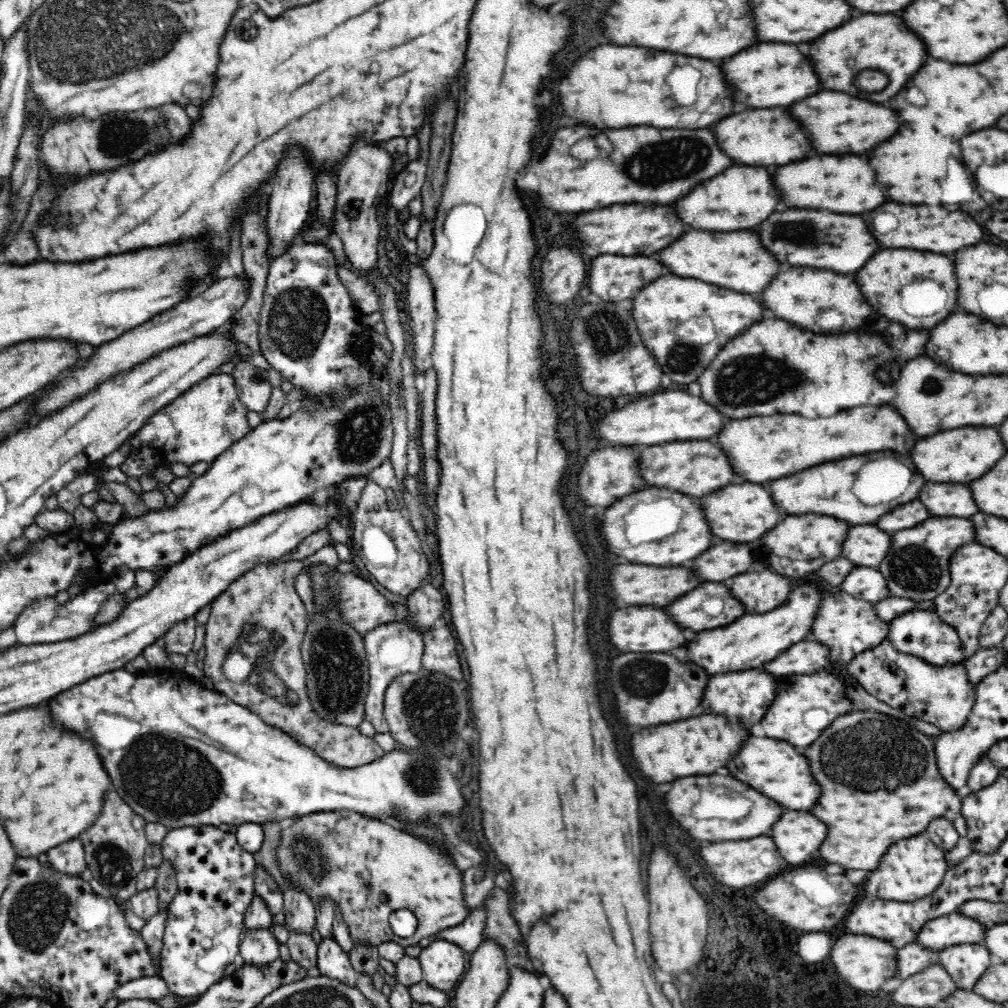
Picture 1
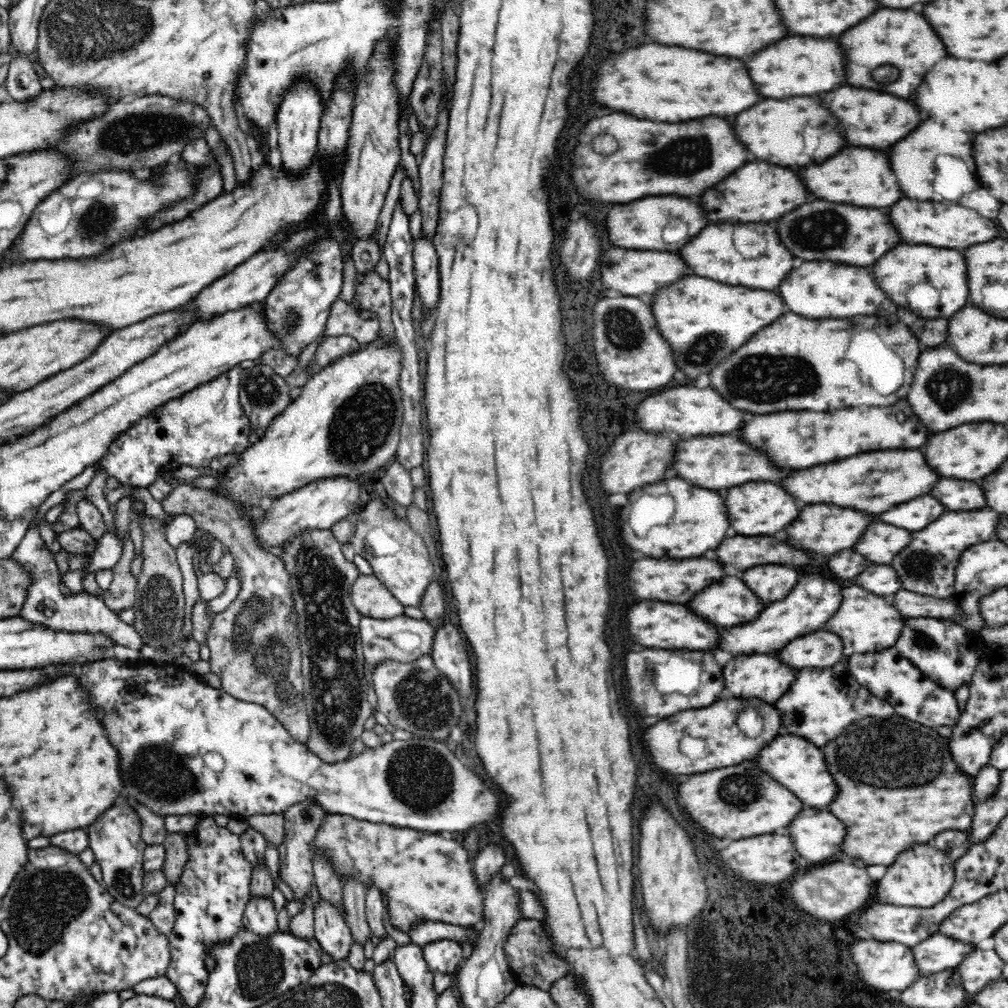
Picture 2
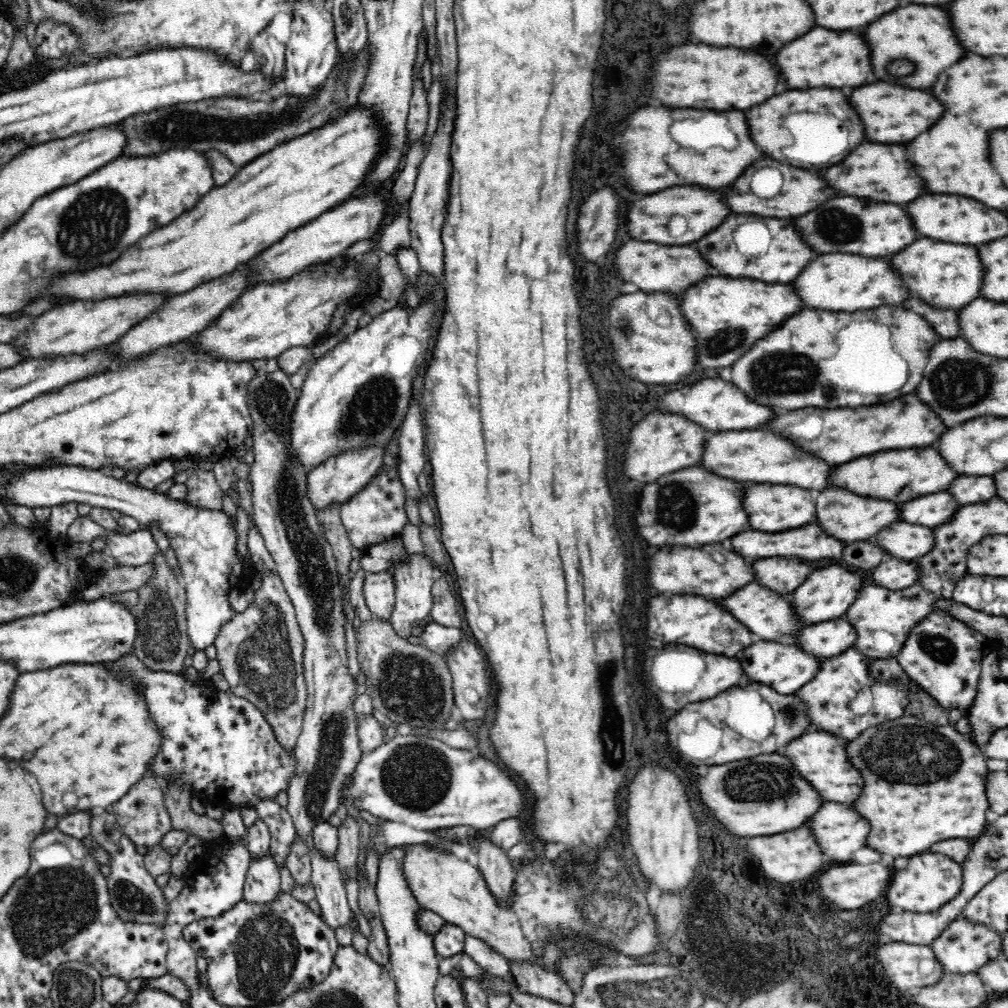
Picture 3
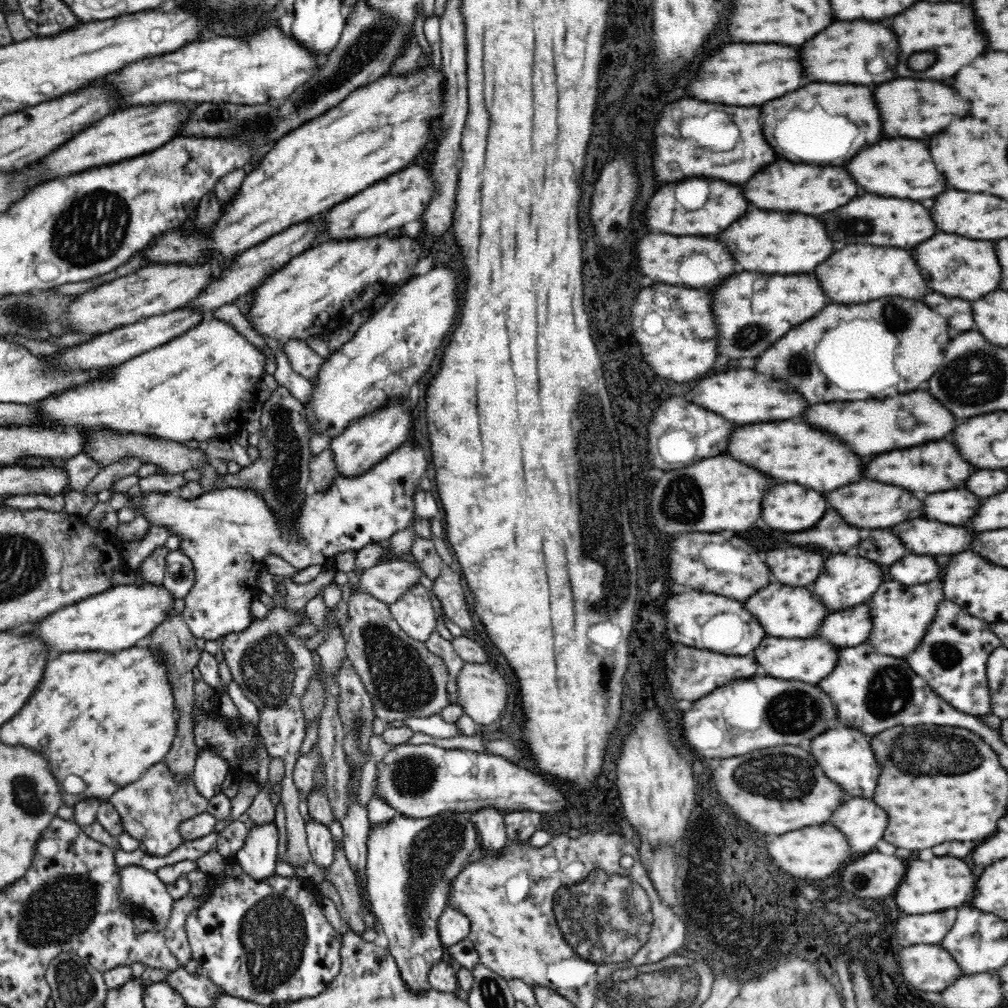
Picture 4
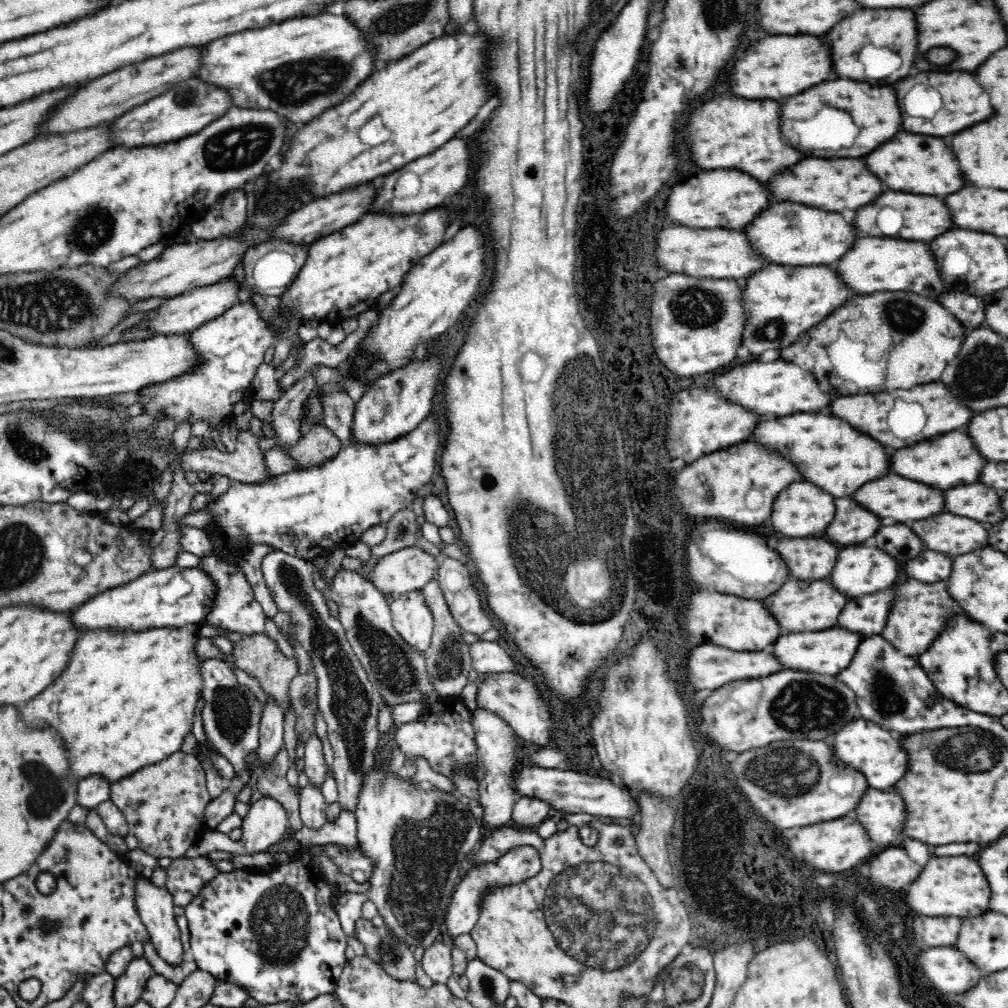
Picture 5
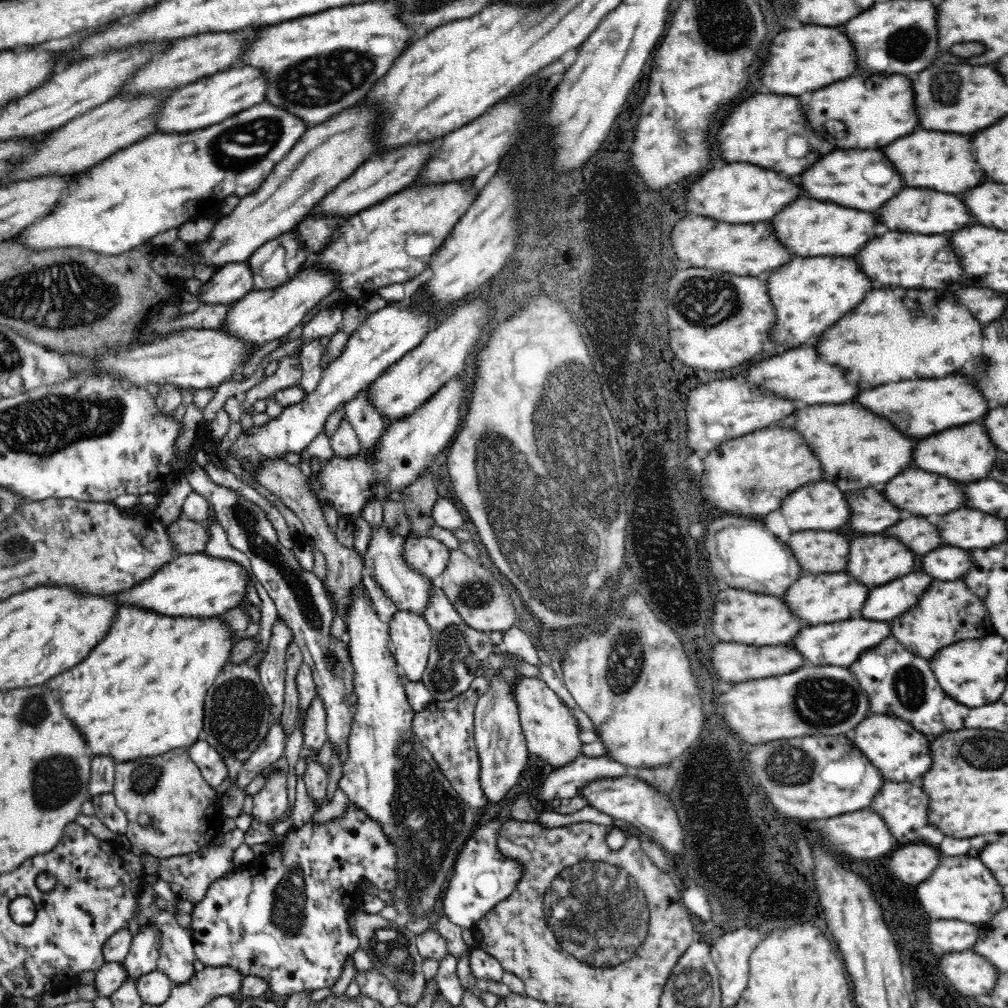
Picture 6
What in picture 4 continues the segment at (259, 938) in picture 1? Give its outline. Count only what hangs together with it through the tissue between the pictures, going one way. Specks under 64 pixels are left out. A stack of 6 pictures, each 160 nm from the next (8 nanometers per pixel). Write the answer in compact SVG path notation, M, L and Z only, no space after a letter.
M274 822L252 827L244 846L237 852L235 861L256 882L276 875L276 852L278 852L278 829Z

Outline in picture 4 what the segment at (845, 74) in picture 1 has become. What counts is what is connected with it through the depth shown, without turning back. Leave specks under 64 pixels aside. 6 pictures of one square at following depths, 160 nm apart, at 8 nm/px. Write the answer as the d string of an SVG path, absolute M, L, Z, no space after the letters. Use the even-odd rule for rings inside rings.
M916 2L910 8L906 8L902 14L898 14L892 20L892 30L898 36L898 64L896 74L902 78L922 78L922 80L942 80L954 76L962 66L970 64L976 56L980 56L986 50L984 34L980 32L974 12L966 4L952 4L952 2ZM916 52L934 52L936 62L922 72L912 72L906 68L908 56Z

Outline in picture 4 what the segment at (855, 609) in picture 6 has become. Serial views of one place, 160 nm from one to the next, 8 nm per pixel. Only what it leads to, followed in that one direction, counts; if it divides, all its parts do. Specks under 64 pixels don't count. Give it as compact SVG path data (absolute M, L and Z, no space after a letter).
M768 584L766 588L748 596L742 605L752 616L756 616L756 620L766 630L767 636L776 636L781 639L814 637L822 620L828 615L824 605L812 595L810 586L791 587L784 584Z

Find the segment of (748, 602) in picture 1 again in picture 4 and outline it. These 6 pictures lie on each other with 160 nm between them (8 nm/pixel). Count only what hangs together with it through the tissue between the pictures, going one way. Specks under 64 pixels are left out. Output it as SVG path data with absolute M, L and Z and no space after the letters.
M804 548L770 550L766 564L772 570L776 582L791 587L811 586L825 566L825 554L818 554Z

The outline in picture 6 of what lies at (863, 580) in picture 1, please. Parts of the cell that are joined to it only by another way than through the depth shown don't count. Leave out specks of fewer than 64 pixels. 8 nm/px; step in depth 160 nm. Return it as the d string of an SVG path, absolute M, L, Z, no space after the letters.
M938 548L922 558L919 570L933 579L943 581L962 579L964 572L968 570L970 558L970 552L962 548Z

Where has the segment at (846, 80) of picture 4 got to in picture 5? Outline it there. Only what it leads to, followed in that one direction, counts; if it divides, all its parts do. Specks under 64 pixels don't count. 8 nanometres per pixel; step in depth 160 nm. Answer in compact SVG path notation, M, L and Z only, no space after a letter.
M858 10L852 16L844 18L840 24L836 24L834 28L830 28L824 36L824 40L830 46L830 54L832 54L832 70L836 76L840 78L850 78L850 80L868 80L864 76L864 68L858 62L858 52L866 46L866 44L874 44L874 46L888 46L892 52L902 56L902 66L890 74L888 78L884 78L882 82L896 82L904 76L908 76L908 70L912 68L912 60L916 54L916 46L918 46L918 34L916 34L916 22L914 22L914 12L912 10Z

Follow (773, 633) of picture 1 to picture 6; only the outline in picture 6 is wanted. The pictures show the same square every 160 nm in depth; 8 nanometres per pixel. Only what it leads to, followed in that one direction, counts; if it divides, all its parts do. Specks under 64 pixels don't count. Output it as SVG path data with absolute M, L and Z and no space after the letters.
M862 536L854 538L849 544L847 566L844 567L844 573L848 573L852 579L864 584L868 588L879 587L891 580L896 580L901 576L906 576L914 570L916 558L914 554L902 546L898 540L892 538L882 538L882 536L866 536L866 542L862 544Z

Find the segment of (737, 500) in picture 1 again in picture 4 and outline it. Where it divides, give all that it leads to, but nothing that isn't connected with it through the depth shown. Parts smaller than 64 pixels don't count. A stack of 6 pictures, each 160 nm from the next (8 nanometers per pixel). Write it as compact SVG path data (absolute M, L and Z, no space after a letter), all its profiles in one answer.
M778 484L770 488L762 502L762 520L778 532L802 532L820 520L826 500L800 484Z

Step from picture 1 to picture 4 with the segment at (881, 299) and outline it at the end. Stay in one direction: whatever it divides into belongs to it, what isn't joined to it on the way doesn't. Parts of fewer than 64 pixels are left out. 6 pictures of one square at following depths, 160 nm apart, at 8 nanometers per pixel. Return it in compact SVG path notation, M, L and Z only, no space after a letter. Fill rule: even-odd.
M936 234L930 240L918 244L912 250L912 254L914 260L918 262L926 286L932 288L934 292L948 296L949 299L960 298L972 302L996 290L1000 284L1000 266L996 260L994 242L968 240L964 236L952 236L952 234ZM954 258L962 260L962 264L956 270L948 268L948 264Z

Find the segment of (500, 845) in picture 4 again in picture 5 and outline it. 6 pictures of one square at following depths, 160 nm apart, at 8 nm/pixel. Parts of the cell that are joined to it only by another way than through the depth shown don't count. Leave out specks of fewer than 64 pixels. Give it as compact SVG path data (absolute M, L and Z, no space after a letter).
M477 709L473 713L471 721L475 730L479 760L485 770L485 777L479 784L477 800L483 809L483 822L490 831L495 831L505 827L510 822L512 808L519 799L514 787L512 787L512 774L514 774L514 768L519 764L519 749L515 749L514 741L517 742L516 746L518 747L521 744L512 727L508 726L506 721L488 711Z

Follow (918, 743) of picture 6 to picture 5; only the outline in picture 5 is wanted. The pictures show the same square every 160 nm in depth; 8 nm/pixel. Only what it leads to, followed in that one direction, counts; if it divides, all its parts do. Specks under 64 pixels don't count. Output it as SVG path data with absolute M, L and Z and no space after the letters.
M856 718L836 732L828 743L828 747L831 748L836 761L860 771L860 774L866 778L868 788L889 790L892 784L898 782L898 778L904 776L908 768L908 755L898 743L897 735L862 718Z

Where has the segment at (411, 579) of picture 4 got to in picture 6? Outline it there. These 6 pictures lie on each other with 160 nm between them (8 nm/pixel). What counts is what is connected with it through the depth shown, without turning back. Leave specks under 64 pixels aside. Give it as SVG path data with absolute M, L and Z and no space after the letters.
M430 537L405 538L403 560L422 579L439 583L449 560L449 548Z

